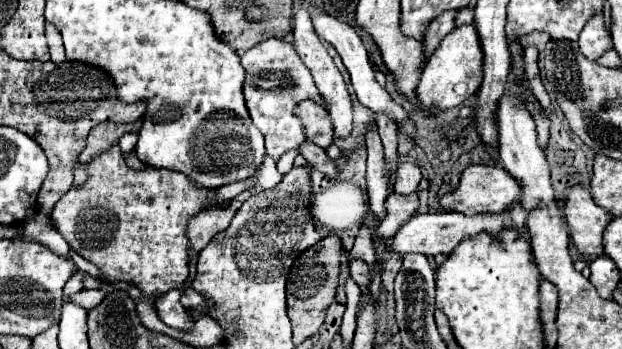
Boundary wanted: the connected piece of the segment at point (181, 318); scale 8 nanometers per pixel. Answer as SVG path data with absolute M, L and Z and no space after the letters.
M168 290L158 302L156 302L156 314L158 318L168 324L170 328L176 330L190 330L194 326L194 322L188 318L186 308L180 304L180 290Z

